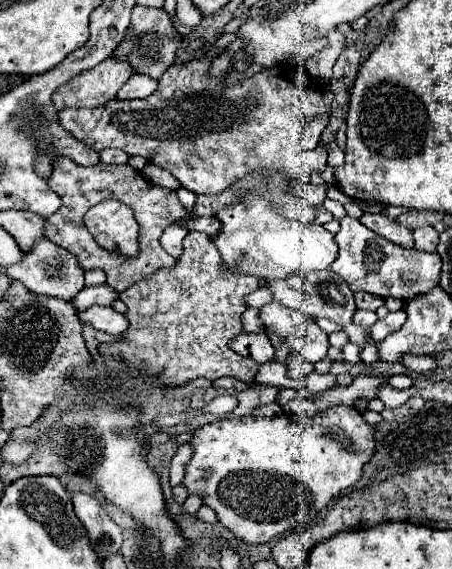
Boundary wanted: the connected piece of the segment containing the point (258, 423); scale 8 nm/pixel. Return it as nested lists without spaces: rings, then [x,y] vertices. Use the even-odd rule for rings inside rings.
[[[337,405],[315,417],[283,413],[277,417],[221,419],[195,431],[191,445],[195,447],[195,451],[193,459],[187,465],[183,485],[191,495],[203,497],[205,505],[209,505],[217,513],[219,521],[227,529],[231,529],[237,539],[257,545],[267,543],[275,535],[297,527],[299,521],[313,521],[317,513],[321,513],[329,505],[331,499],[335,499],[347,487],[355,485],[363,477],[363,465],[375,453],[375,427],[367,425],[363,415],[355,407]],[[329,425],[339,425],[347,431],[347,435],[355,443],[353,453],[347,453],[339,443],[323,435],[323,429]]]

